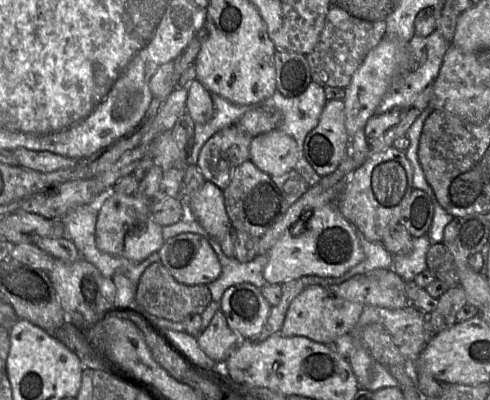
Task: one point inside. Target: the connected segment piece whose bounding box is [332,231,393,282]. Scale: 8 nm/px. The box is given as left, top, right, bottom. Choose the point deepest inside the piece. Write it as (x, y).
(376, 256)

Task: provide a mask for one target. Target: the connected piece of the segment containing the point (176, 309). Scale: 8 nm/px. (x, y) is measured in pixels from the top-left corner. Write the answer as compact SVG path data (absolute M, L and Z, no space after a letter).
M156 262L151 264L141 275L134 306L142 307L148 315L165 318L173 322L182 322L189 314L199 314L212 301L207 285L185 285L177 282L165 266Z

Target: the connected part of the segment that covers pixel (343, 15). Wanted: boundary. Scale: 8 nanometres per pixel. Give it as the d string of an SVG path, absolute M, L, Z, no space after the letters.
M338 4L330 6L316 46L312 52L305 55L311 80L323 88L346 89L367 53L386 36L386 29L384 20L361 20L347 13Z

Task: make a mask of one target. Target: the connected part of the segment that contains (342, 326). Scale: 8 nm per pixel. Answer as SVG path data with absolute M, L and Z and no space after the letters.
M310 285L290 303L280 334L286 337L302 336L318 343L328 344L337 337L350 333L355 327L364 305L333 295L328 288Z

